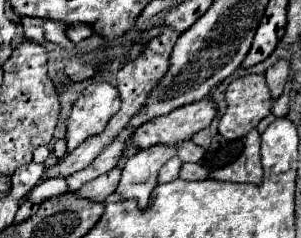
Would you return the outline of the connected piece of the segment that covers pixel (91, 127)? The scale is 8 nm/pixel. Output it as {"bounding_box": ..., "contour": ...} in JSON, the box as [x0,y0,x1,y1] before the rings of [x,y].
{"bounding_box":[66,83,120,151],"contour":[[[90,83],[78,101],[72,107],[72,115],[66,127],[66,143],[68,151],[76,149],[88,137],[102,133],[108,121],[120,109],[120,95],[118,89],[110,83]]]}

